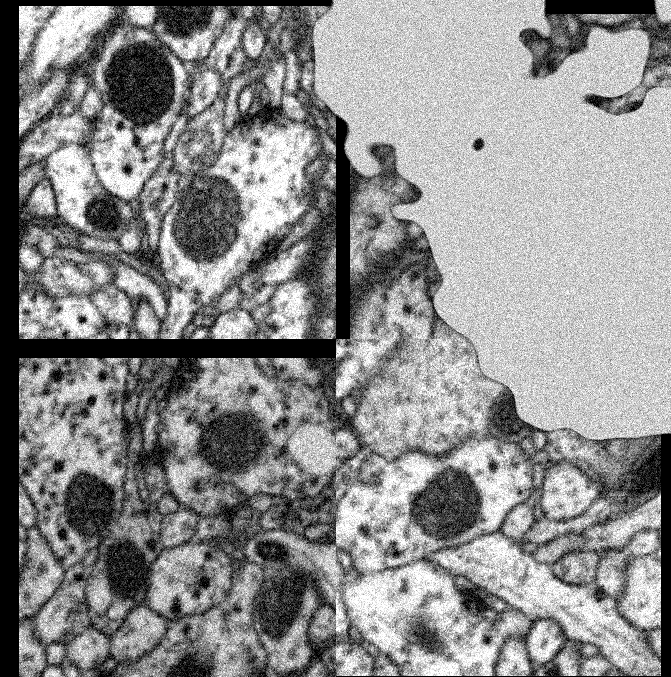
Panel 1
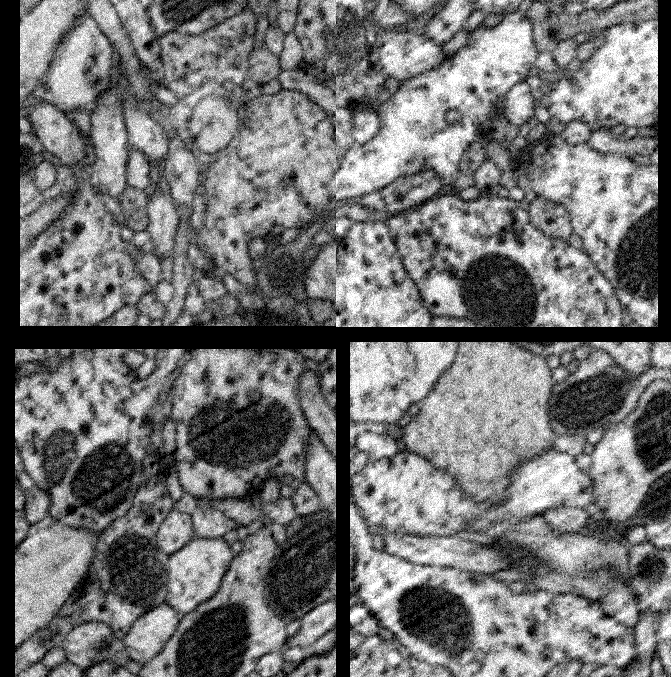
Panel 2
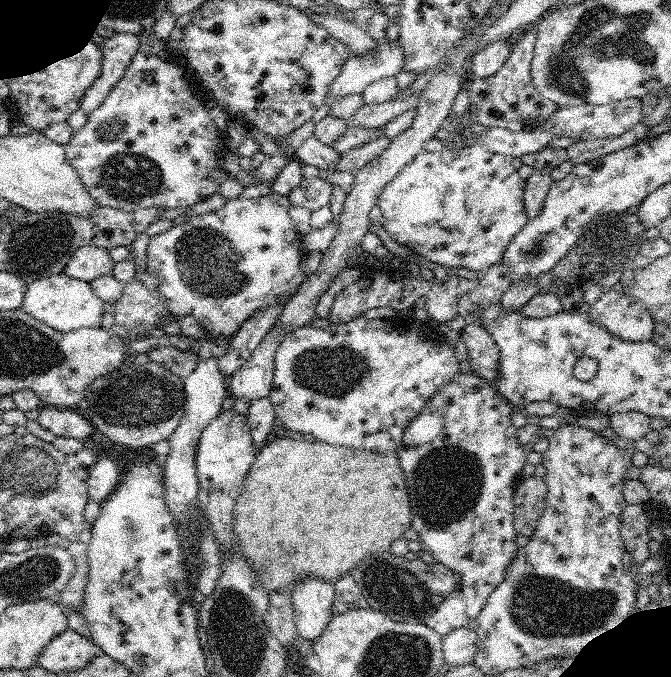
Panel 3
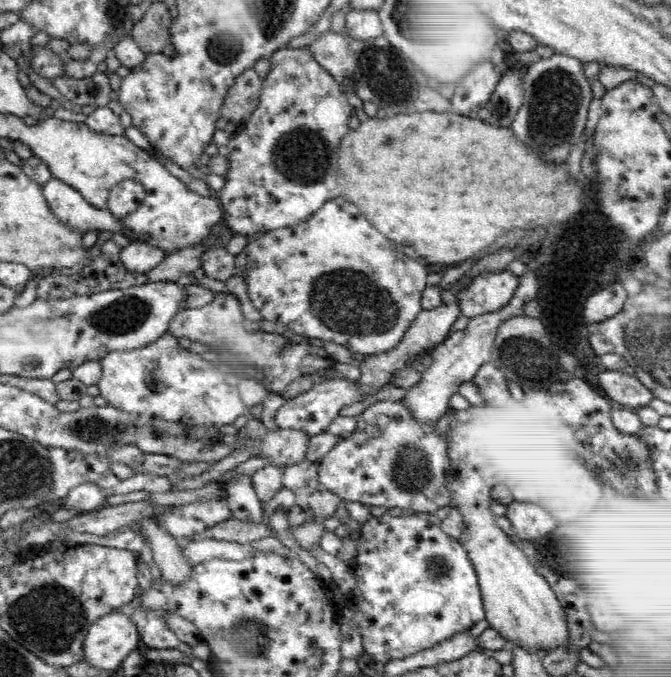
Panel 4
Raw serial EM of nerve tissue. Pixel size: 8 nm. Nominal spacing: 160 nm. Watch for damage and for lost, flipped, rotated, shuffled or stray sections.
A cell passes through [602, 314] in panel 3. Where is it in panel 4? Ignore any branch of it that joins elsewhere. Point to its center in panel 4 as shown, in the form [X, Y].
[68, 204]

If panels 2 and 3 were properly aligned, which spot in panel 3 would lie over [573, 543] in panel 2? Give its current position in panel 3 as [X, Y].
[249, 627]

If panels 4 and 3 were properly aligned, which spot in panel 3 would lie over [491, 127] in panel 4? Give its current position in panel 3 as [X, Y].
[293, 598]

